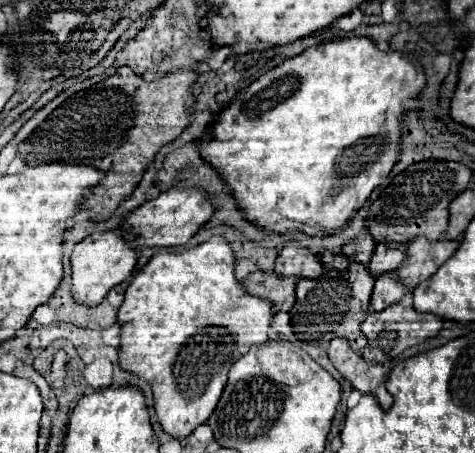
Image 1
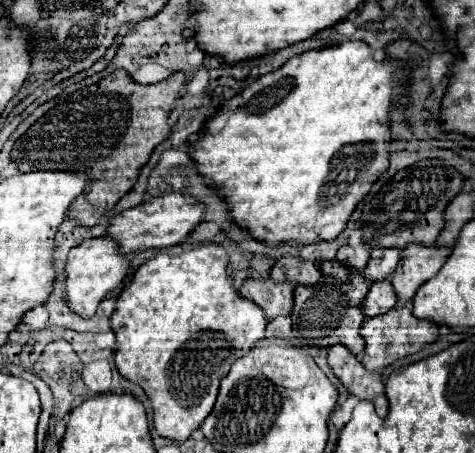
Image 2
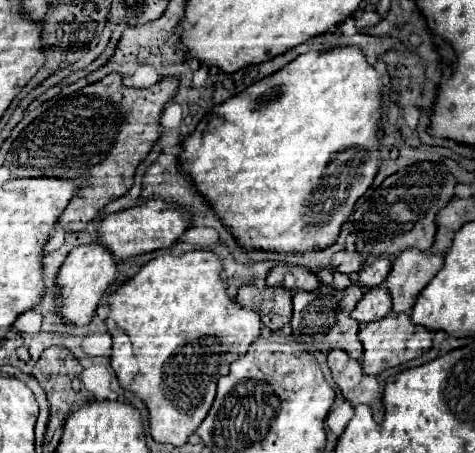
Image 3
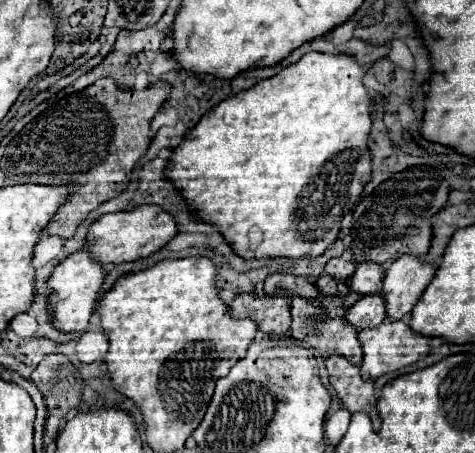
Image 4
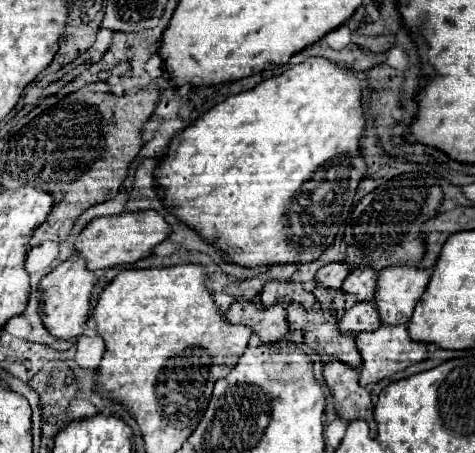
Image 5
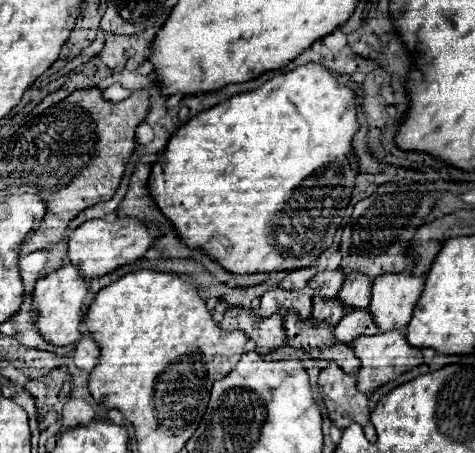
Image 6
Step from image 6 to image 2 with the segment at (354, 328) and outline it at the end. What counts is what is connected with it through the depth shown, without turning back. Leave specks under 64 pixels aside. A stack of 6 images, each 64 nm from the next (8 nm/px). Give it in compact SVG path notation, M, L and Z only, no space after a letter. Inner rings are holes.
M382 280L370 286L368 296L364 298L364 304L362 304L362 312L366 318L372 318L388 312L394 306L396 306L396 292L388 280Z

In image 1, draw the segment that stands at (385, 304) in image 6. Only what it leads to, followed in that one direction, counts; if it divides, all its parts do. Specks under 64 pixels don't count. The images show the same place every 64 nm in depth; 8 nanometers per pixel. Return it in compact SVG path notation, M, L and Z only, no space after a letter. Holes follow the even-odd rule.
M424 236L412 240L406 250L406 258L396 270L400 280L408 284L410 290L414 290L422 280L430 278L440 264L444 264L458 248L458 242L450 240L438 240L438 242L428 242Z

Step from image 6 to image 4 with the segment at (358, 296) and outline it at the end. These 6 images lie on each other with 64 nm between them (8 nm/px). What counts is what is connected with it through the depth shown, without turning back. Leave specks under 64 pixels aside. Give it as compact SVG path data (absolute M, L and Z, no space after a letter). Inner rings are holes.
M364 262L364 264L360 264L356 268L354 276L350 276L346 280L346 284L350 286L350 290L358 292L360 296L368 296L372 292L380 292L382 276L384 276L384 266L372 264L372 262Z

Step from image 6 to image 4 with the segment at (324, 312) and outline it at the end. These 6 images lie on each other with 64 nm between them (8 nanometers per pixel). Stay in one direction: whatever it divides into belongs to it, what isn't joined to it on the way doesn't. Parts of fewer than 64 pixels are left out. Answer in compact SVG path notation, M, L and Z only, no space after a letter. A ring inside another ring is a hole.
M318 276L316 278L316 288L326 296L346 296L348 290L350 290L346 282L334 280L330 276Z

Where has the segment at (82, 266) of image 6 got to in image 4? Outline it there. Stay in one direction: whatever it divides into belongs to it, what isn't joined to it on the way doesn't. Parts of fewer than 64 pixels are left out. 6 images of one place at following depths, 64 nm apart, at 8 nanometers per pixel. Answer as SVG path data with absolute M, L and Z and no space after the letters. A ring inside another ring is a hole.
M146 204L130 212L104 214L90 226L86 242L88 250L92 252L92 258L98 264L122 264L150 256L152 252L160 250L166 242L170 242L174 236L176 236L176 224L172 216L166 214L160 206Z

